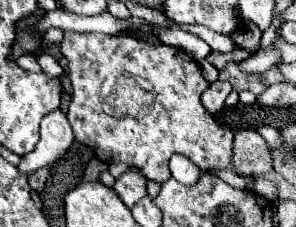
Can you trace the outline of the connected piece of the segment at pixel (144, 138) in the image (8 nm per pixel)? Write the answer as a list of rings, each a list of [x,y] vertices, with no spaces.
[[[65,32],[61,54],[69,60],[69,78],[73,84],[67,118],[73,126],[75,140],[89,146],[99,160],[107,164],[133,164],[157,184],[163,184],[171,178],[169,158],[173,154],[187,156],[203,172],[211,168],[229,168],[229,158],[233,154],[233,132],[219,126],[203,108],[201,94],[209,82],[203,78],[197,62],[185,50],[167,44],[147,44],[145,40],[133,36]]]

